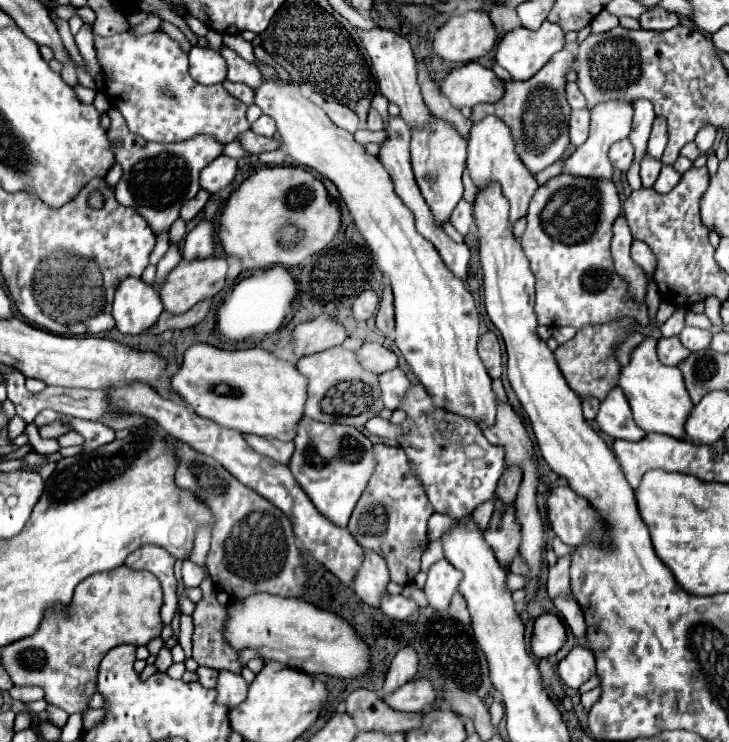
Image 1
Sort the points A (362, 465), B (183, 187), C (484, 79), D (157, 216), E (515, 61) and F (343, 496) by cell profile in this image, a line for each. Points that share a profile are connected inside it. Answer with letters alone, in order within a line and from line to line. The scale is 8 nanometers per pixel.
A F
B D
C
E

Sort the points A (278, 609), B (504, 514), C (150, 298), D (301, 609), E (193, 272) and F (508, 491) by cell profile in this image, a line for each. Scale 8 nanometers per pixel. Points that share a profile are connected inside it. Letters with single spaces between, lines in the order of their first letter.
A D
B
C
E
F

